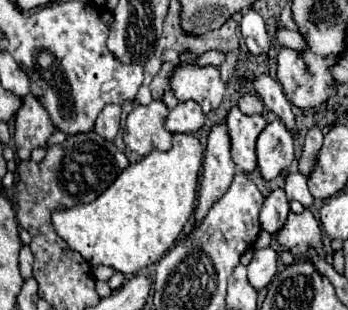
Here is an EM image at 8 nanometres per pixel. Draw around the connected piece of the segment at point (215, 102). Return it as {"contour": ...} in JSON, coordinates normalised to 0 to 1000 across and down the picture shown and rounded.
{"contour":[[[555,203],[509,210],[486,255],[486,281],[514,326],[566,326],[589,371],[624,352],[647,306],[647,274],[629,248],[629,229],[618,216],[578,223]]]}

